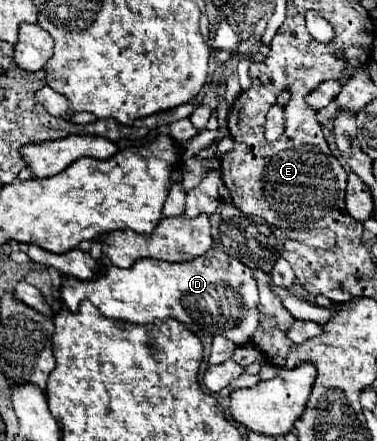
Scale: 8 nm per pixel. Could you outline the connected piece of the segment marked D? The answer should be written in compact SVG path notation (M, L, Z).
M210 248L204 256L182 264L140 258L132 268L110 266L94 280L82 282L66 276L60 298L72 312L78 310L82 300L90 300L106 318L136 324L154 324L154 320L176 318L194 332L208 330L210 336L220 334L236 346L244 346L252 340L260 318L258 288L252 270L218 248Z

